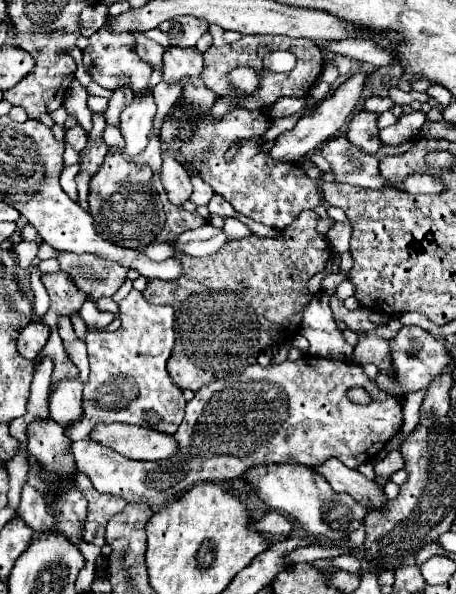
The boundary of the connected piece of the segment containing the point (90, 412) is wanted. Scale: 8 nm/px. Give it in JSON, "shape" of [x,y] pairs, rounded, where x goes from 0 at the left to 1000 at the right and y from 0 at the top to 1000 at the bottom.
{"shape":[[[292,487],[270,507],[261,507],[261,534],[265,534],[265,551],[252,561],[195,554],[186,564],[200,628],[182,655],[182,705],[173,705],[173,712],[156,719],[143,719],[143,732],[156,742],[191,739],[200,722],[213,712],[230,712],[230,715],[235,712],[287,712],[287,715],[305,715],[305,719],[322,719],[322,722],[340,722],[340,726],[379,732],[401,709],[410,675],[401,668],[401,658],[375,645],[366,618],[362,618],[366,604],[375,601],[375,588],[384,581],[379,520],[331,513],[314,503],[305,490]]]}

